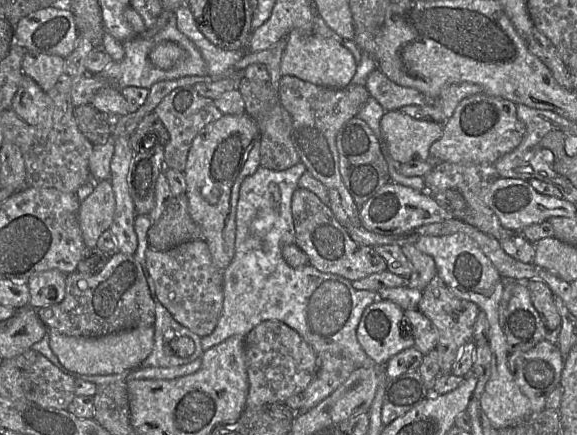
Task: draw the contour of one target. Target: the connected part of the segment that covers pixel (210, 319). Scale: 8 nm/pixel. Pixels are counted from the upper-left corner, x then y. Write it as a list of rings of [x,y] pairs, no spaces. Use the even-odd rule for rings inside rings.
[[[192,240],[166,251],[148,247],[146,266],[159,301],[172,317],[201,338],[210,335],[223,309],[223,272],[213,263],[207,243]]]

